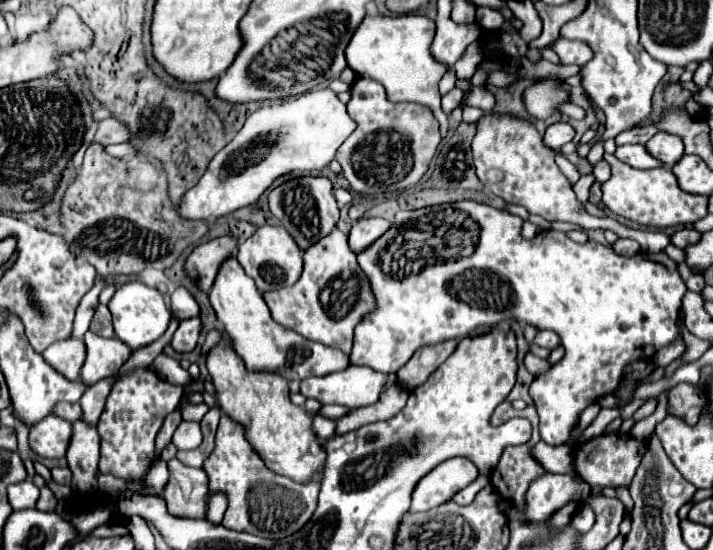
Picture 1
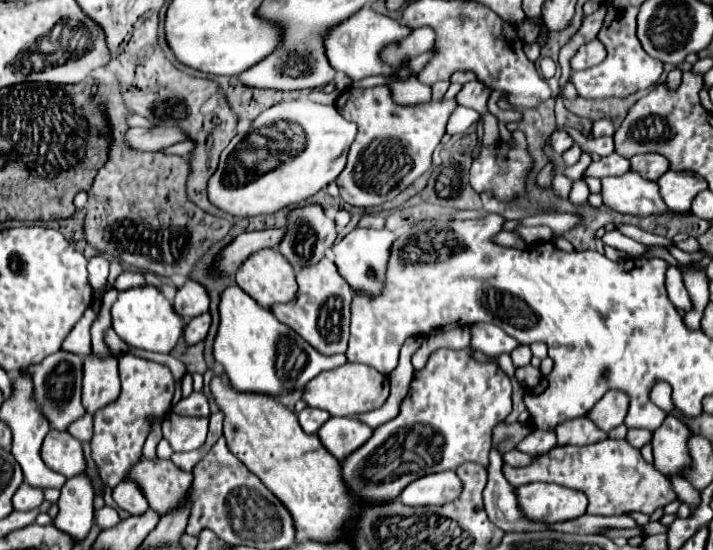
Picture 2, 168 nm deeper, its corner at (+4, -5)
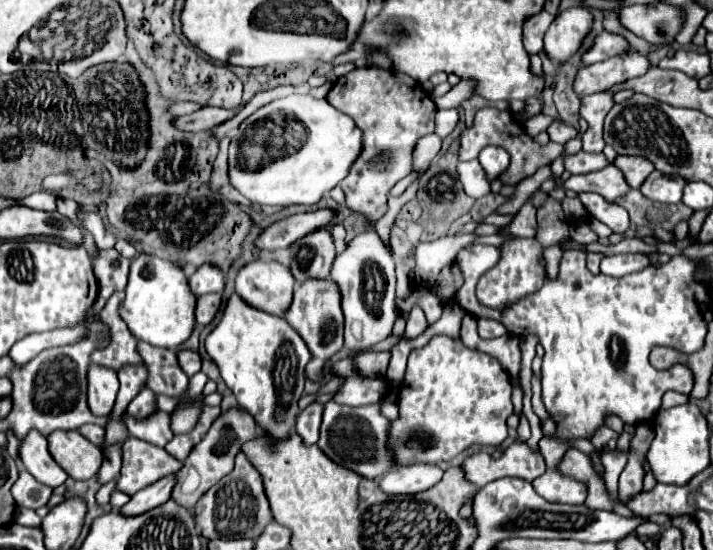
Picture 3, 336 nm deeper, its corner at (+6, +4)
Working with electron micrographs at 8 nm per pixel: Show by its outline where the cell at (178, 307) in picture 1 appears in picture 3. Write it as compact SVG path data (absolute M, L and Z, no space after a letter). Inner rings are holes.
M205 264L205 266L199 266L199 270L189 278L189 286L195 296L203 296L209 292L223 292L225 274L217 266Z

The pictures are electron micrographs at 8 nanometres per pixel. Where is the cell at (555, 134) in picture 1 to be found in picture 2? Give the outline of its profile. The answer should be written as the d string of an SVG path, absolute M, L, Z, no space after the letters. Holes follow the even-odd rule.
M556 129L549 137L549 144L557 155L562 155L573 145L573 143L574 141L571 135L564 130Z

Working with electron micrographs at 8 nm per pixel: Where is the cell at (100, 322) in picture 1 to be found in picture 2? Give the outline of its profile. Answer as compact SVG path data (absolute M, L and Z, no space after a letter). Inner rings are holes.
M107 329L103 339L105 339L105 345L111 349L113 355L123 355L123 353L129 349L129 347L127 347L127 345L113 333L113 329Z

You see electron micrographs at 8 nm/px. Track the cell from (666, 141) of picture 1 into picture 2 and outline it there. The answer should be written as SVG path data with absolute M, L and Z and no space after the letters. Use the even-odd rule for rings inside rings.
M647 153L647 155L631 157L631 169L641 173L645 179L657 181L663 173L669 171L669 163L667 163L667 159L663 159L663 155Z

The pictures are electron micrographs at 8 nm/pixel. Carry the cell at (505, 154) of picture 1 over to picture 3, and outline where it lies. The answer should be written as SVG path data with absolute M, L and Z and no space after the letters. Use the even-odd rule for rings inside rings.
M459 162L457 172L465 194L469 194L471 198L483 198L487 194L487 174L479 162Z

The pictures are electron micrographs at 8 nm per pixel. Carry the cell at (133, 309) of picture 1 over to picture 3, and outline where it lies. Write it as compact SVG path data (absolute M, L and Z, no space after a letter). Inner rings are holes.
M141 252L131 260L127 298L121 306L121 318L129 326L131 334L137 340L143 340L151 346L171 348L175 350L183 344L193 328L195 328L195 302L197 298L191 294L189 278L183 268L171 260Z

